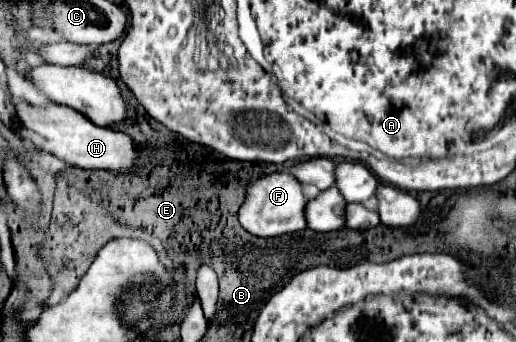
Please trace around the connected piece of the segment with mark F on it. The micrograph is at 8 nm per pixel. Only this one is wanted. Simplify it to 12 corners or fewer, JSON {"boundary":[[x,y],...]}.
{"boundary":[[290,173],[246,185],[238,221],[258,237],[306,229]]}

